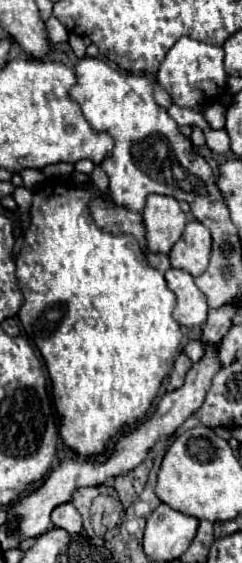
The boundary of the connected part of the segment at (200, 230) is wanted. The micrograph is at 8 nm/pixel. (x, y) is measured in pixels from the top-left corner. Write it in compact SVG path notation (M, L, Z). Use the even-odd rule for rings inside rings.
M190 221L178 239L178 243L168 253L172 267L184 269L190 275L198 277L206 271L210 259L210 231L200 221Z

